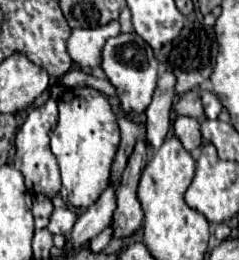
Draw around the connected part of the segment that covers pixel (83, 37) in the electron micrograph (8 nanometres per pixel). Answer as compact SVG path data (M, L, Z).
M111 21L97 29L73 29L67 51L75 63L81 67L99 67L101 49L109 37L119 35L119 21Z

